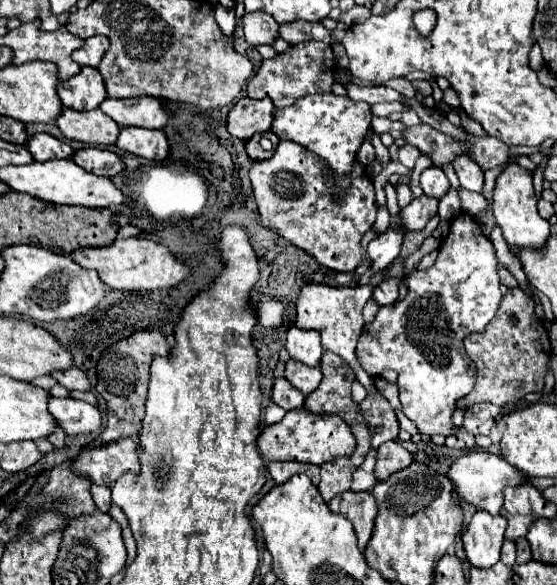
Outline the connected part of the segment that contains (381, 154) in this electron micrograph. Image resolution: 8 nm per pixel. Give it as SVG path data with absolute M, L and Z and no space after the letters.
M373 132L373 134L371 135L371 143L375 148L375 155L377 157L377 160L382 165L382 167L385 168L391 159L389 149L383 145L379 135L375 132Z

